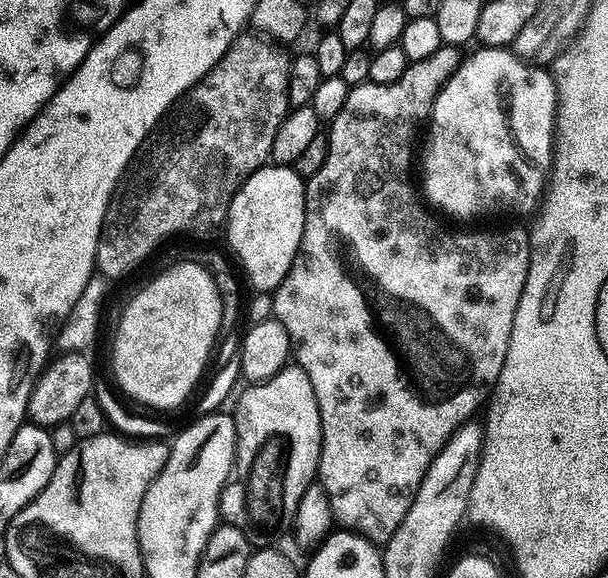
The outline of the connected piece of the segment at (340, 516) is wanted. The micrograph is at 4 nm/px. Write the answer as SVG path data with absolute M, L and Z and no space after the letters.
M442 43L435 55L427 55L427 59L409 64L407 71L403 71L395 83L384 85L368 80L364 85L350 88L347 103L343 103L343 111L339 111L327 129L327 159L323 159L323 167L319 167L319 171L315 171L315 175L305 181L305 222L301 250L291 263L291 271L287 271L283 283L272 290L273 317L283 323L289 336L292 356L296 364L307 371L307 379L311 379L311 387L315 391L321 420L321 461L317 464L317 472L319 483L331 499L333 520L342 530L356 531L378 547L384 546L391 535L395 535L395 527L403 523L403 515L407 515L419 491L419 483L427 475L427 467L431 467L435 455L439 455L455 430L464 421L470 420L481 404L486 404L485 396L489 397L494 392L507 359L515 311L527 283L531 237L526 230L525 233L521 229L509 229L506 233L448 233L436 221L438 218L422 204L415 189L413 194L412 187L401 178L401 169L415 161L413 140L417 137L417 128L421 121L423 125L430 120L439 91L449 76L459 68L462 60L463 53L458 46Z

